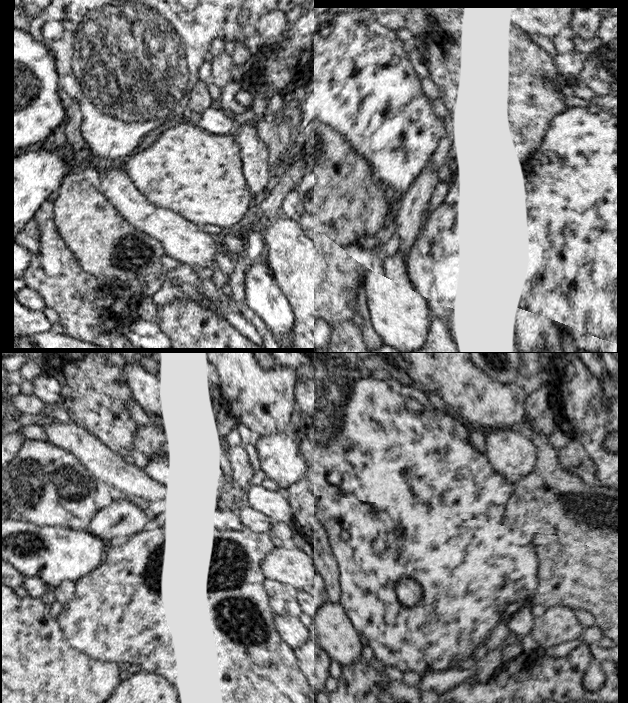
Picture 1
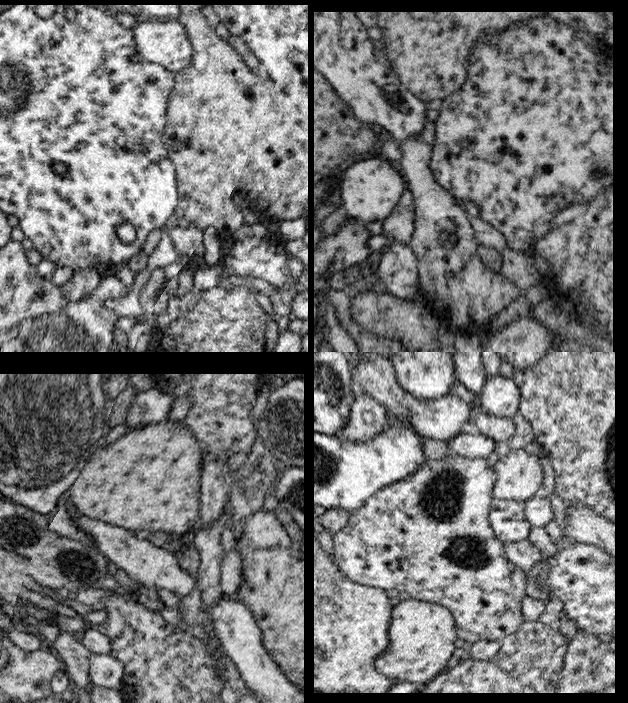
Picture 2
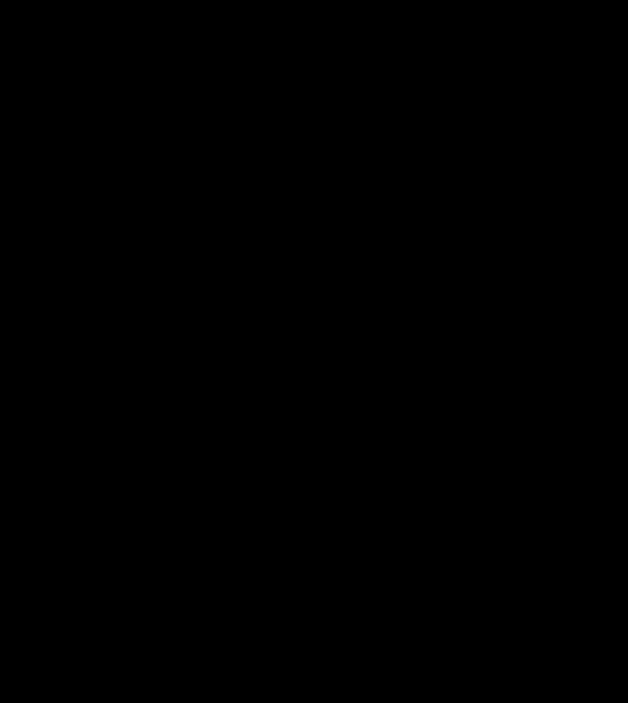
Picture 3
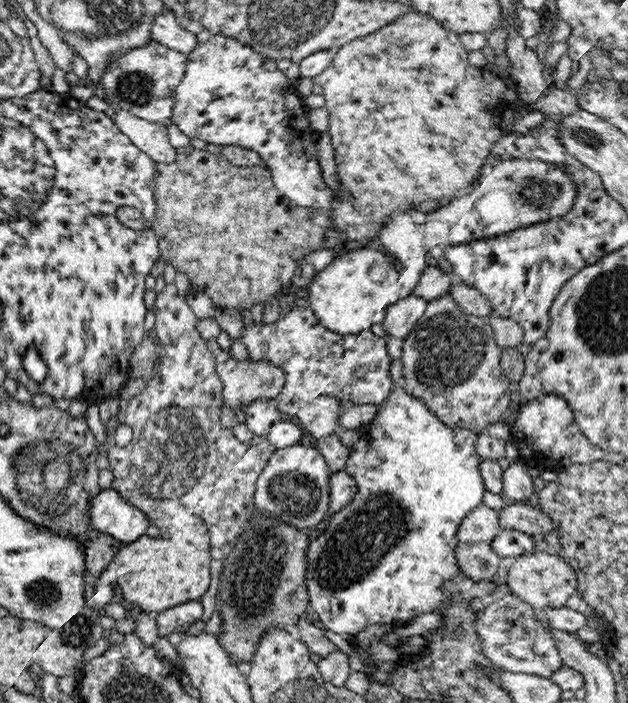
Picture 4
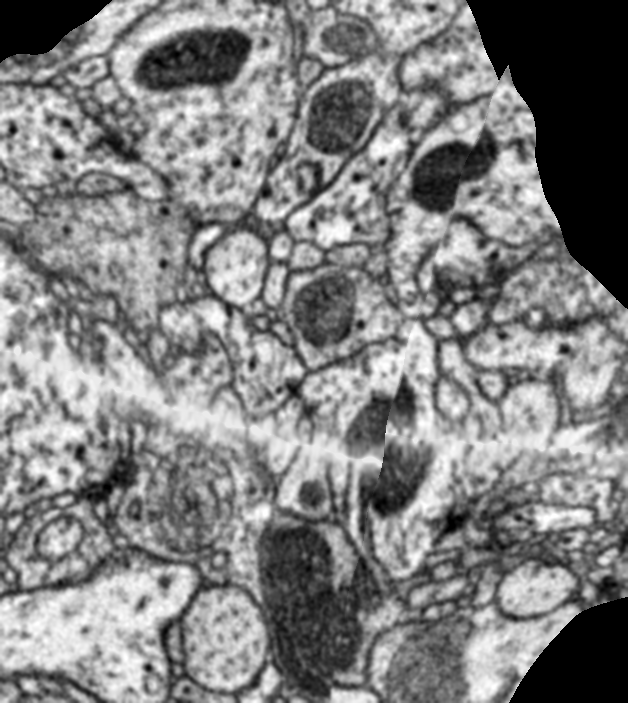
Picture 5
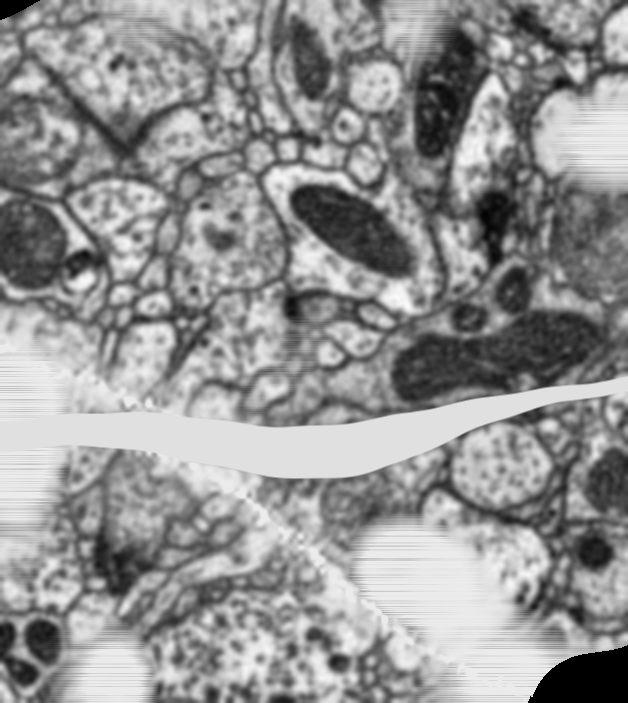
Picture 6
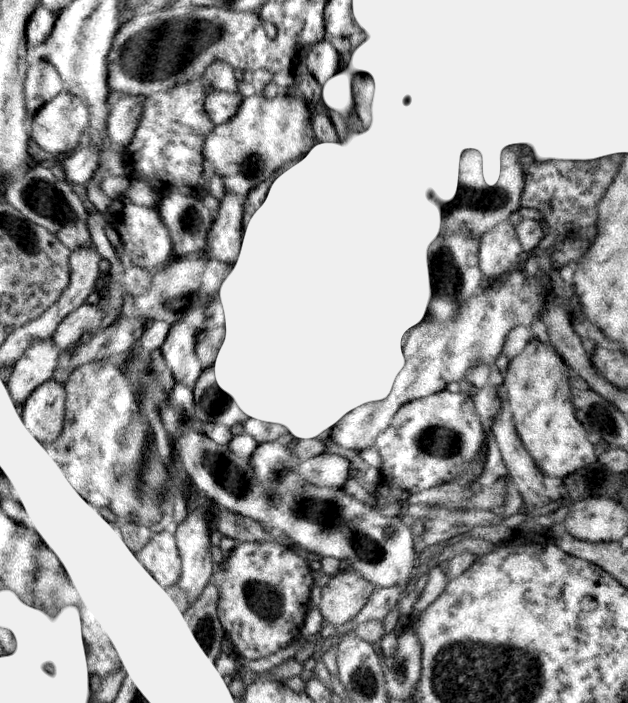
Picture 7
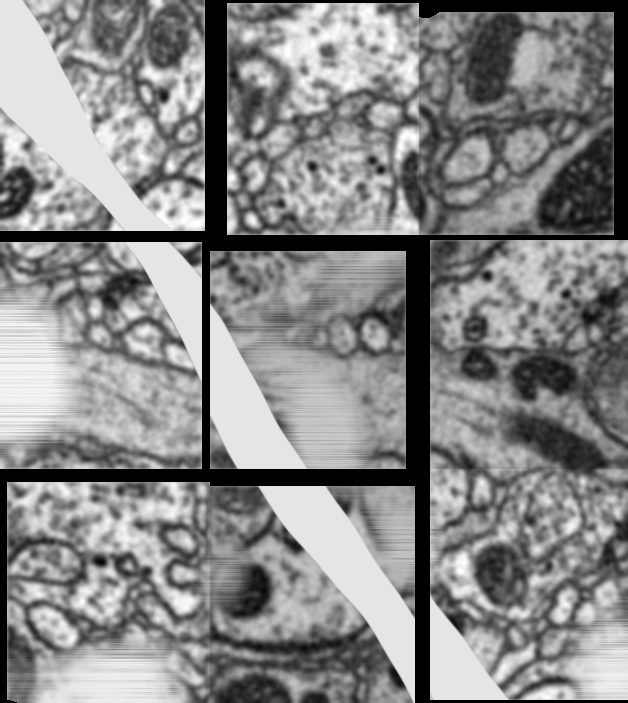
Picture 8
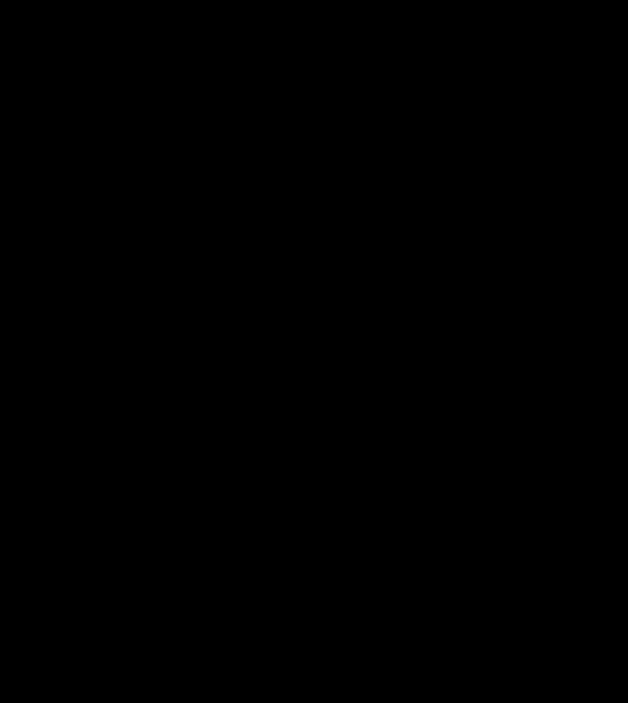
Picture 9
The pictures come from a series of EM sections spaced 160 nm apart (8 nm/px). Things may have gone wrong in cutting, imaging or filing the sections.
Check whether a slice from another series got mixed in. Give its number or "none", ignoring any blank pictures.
7

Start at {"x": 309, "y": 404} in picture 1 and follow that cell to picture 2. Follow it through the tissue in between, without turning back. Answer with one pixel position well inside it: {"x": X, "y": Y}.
{"x": 517, "y": 268}

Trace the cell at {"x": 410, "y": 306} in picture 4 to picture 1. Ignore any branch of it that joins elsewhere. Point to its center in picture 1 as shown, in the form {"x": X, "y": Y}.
{"x": 147, "y": 391}

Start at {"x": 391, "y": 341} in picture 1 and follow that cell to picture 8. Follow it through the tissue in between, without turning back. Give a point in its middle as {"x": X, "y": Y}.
{"x": 171, "y": 212}

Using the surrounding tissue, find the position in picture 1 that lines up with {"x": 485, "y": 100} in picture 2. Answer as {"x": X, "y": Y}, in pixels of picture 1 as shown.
{"x": 562, "y": 182}

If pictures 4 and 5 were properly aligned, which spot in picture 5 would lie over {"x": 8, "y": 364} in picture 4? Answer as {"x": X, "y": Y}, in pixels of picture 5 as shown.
{"x": 6, "y": 497}

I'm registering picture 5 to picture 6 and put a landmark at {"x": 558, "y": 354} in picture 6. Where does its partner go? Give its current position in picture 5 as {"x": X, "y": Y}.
{"x": 320, "y": 692}

